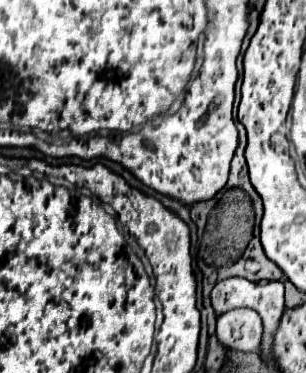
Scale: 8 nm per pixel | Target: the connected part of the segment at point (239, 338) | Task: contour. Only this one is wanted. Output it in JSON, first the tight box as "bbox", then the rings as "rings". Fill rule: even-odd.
{"bbox":[216,308,262,352],"rings":[[[234,308],[218,316],[216,336],[230,350],[256,352],[262,340],[262,318],[254,308]]]}

